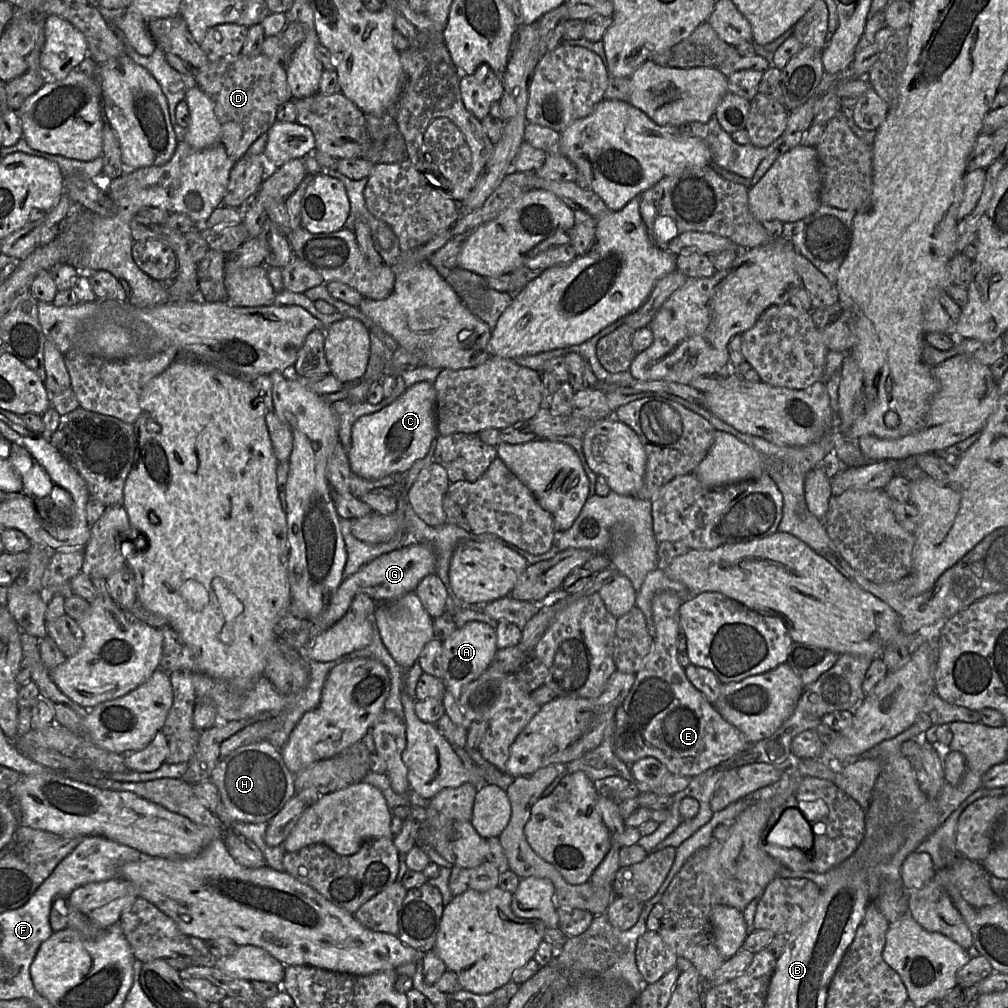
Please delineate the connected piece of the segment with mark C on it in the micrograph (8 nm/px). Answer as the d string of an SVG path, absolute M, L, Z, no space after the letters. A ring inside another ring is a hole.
M422 381L408 387L400 397L380 411L360 417L353 424L351 447L347 453L352 473L366 479L379 479L409 470L414 462L426 456L431 442L438 437L435 409L434 384Z

